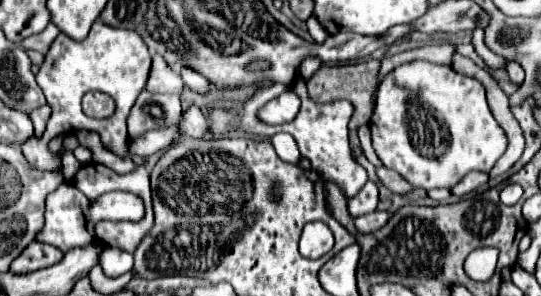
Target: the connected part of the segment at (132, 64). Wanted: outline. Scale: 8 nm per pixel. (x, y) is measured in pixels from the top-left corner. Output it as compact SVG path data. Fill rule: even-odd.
M94 22L90 34L82 40L76 42L68 38L66 34L58 34L58 38L52 42L50 50L44 56L44 64L40 66L36 74L36 82L42 88L47 104L52 108L52 114L46 124L46 132L36 138L30 136L20 144L24 158L28 164L32 164L38 170L60 170L62 164L56 160L56 156L48 150L48 142L56 136L62 134L74 134L78 130L92 130L98 132L102 142L110 146L110 152L116 152L120 156L128 156L122 146L126 146L126 114L130 112L130 106L142 92L146 78L150 72L150 54L142 38L134 30L122 30L122 28L112 28L106 26L104 22ZM98 90L114 98L116 102L116 112L108 120L90 120L82 110L80 110L80 100L86 92Z

